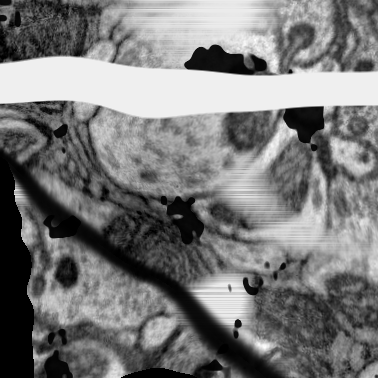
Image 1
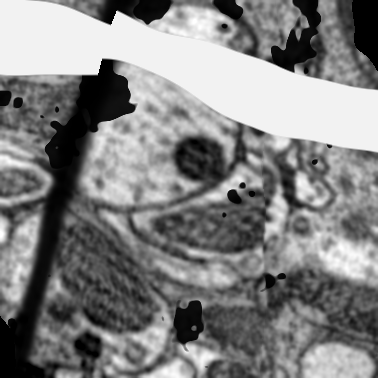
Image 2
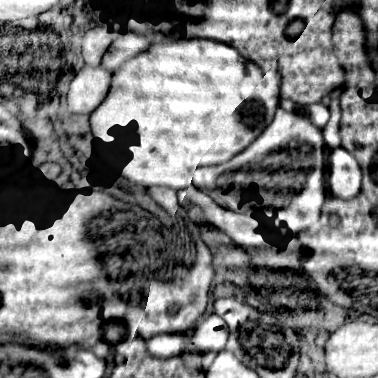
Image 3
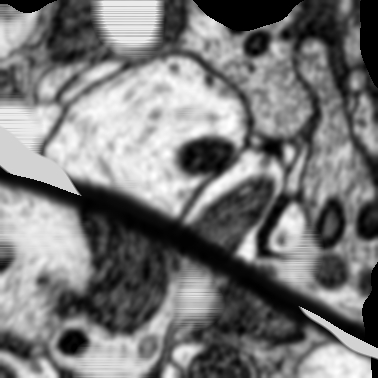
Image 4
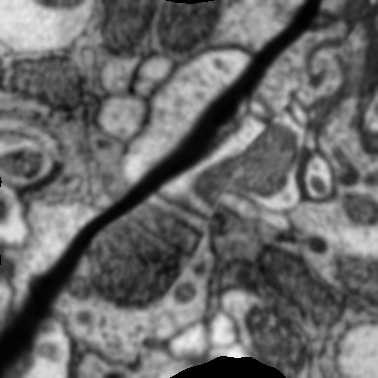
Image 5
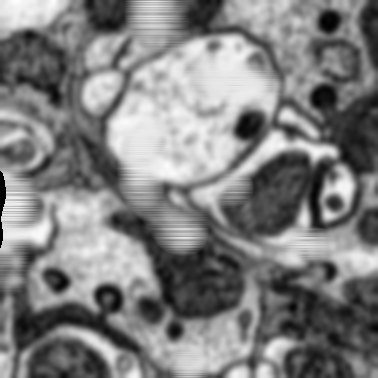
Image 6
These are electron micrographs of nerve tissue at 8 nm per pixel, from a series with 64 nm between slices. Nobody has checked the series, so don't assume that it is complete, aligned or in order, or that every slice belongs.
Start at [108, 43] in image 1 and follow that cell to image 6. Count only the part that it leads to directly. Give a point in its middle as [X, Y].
[101, 91]

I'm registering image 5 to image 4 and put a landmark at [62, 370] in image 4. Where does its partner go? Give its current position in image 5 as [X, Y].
[73, 339]

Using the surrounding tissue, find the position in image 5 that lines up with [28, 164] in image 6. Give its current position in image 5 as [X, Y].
[38, 176]

